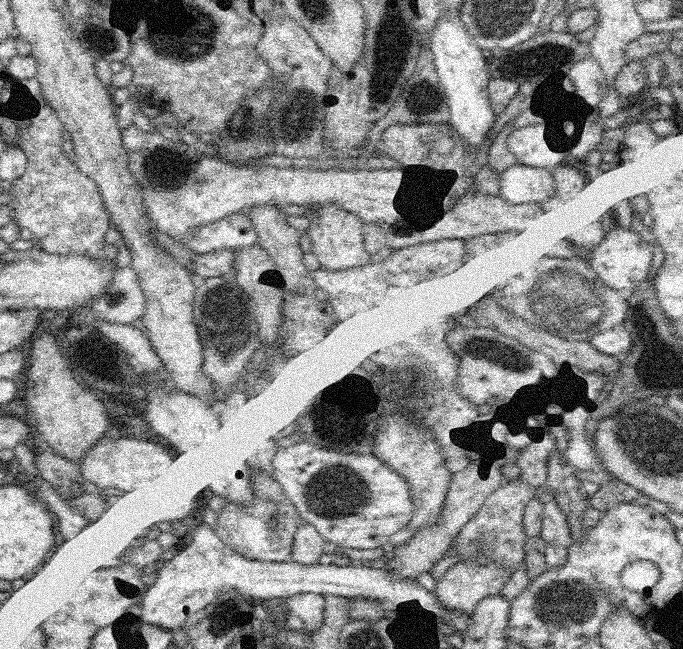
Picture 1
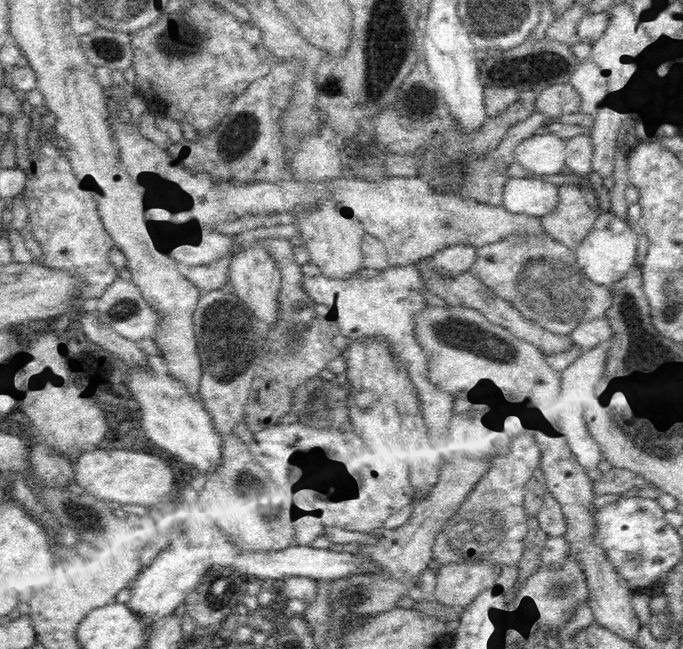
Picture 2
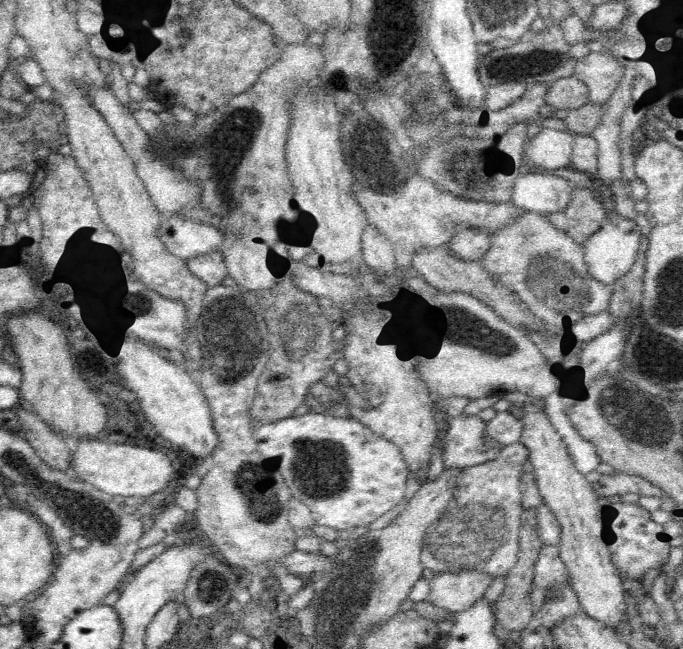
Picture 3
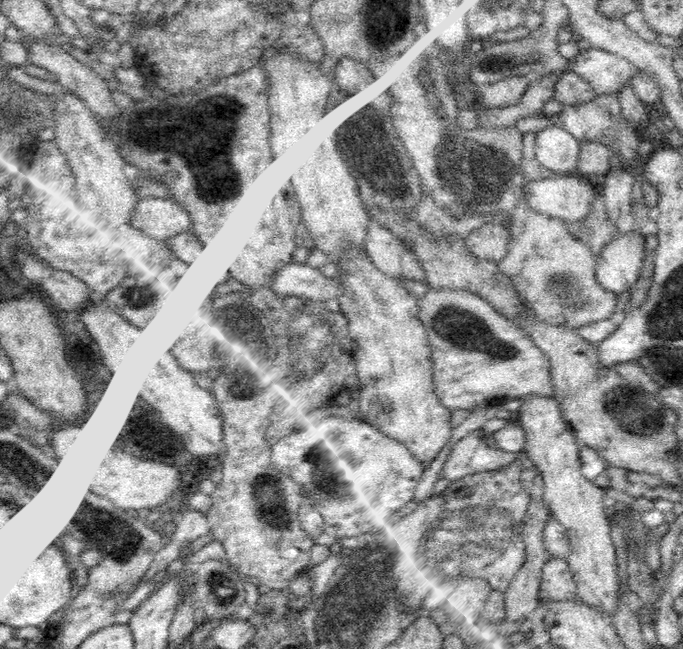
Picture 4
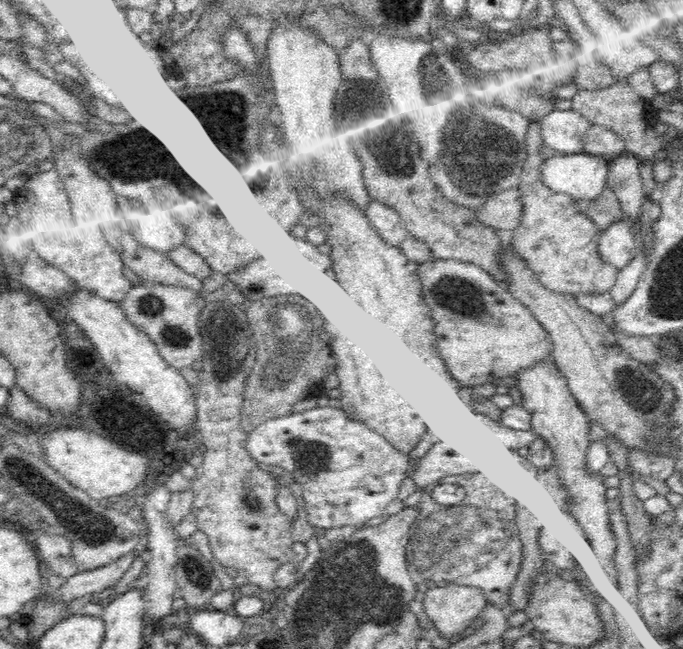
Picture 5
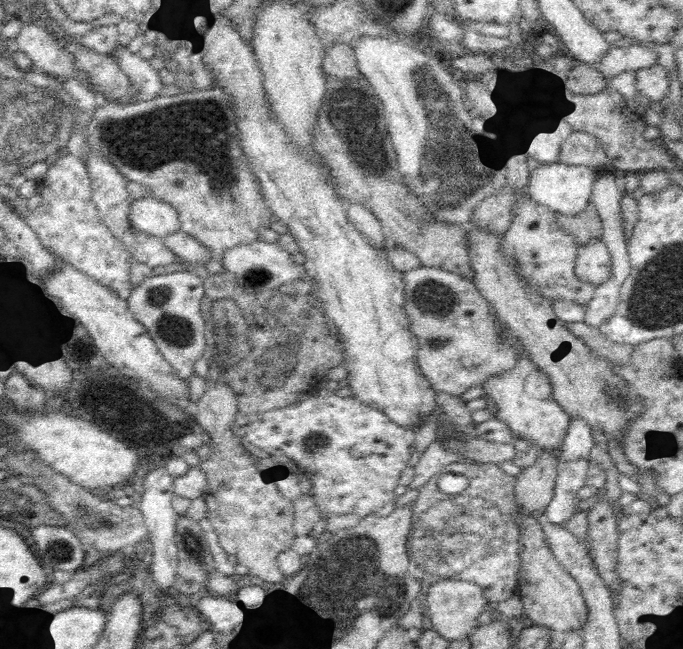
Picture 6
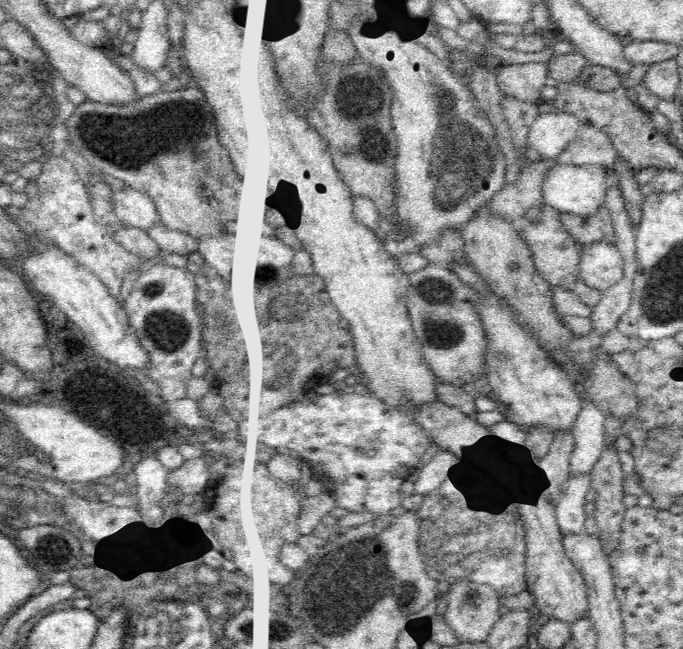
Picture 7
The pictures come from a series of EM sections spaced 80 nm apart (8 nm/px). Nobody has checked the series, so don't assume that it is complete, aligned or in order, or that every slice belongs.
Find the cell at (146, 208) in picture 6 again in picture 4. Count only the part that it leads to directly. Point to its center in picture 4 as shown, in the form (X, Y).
(165, 220)

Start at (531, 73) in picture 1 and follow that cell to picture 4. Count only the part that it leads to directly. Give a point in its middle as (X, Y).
(538, 56)

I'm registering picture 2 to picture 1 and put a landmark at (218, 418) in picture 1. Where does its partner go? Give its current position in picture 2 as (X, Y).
(223, 435)

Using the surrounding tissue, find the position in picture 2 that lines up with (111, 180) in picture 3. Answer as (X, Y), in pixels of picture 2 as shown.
(105, 182)

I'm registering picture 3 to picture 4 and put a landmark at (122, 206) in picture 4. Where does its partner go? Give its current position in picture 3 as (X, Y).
(136, 218)

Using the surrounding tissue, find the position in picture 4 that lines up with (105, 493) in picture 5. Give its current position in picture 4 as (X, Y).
(126, 503)

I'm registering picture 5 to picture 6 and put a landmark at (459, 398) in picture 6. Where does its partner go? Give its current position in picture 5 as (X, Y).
(479, 384)

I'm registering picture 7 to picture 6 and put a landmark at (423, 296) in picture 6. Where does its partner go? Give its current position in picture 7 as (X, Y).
(428, 296)

